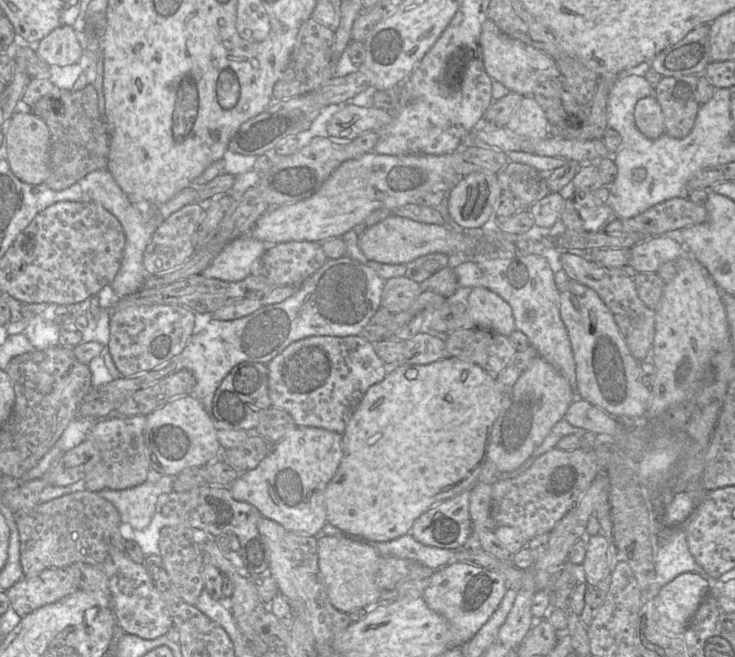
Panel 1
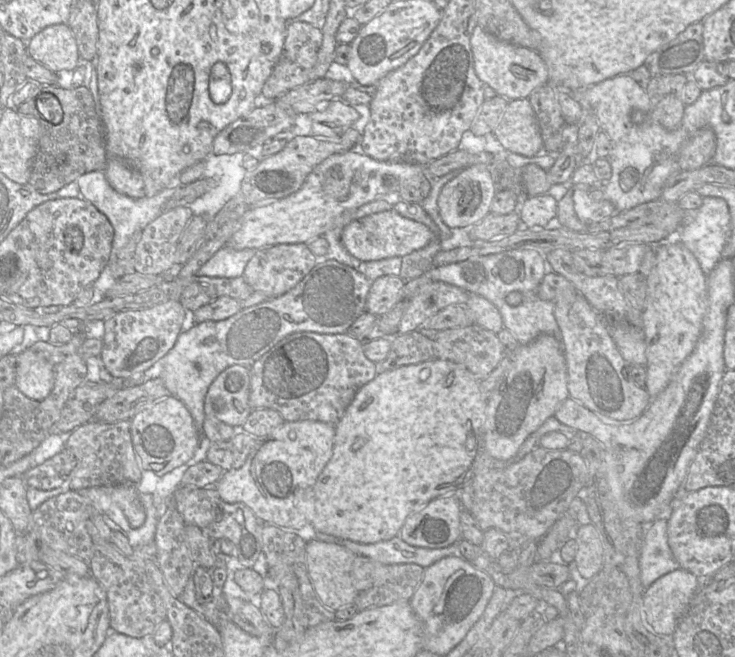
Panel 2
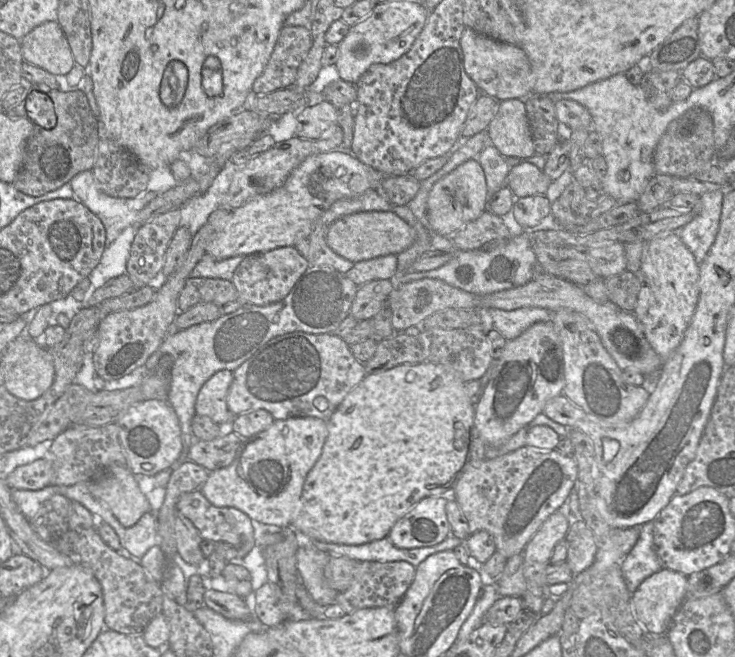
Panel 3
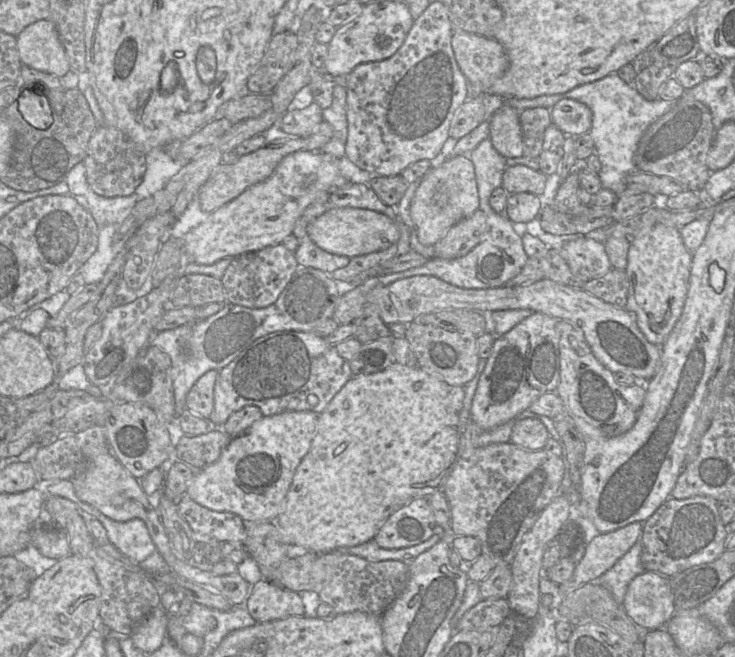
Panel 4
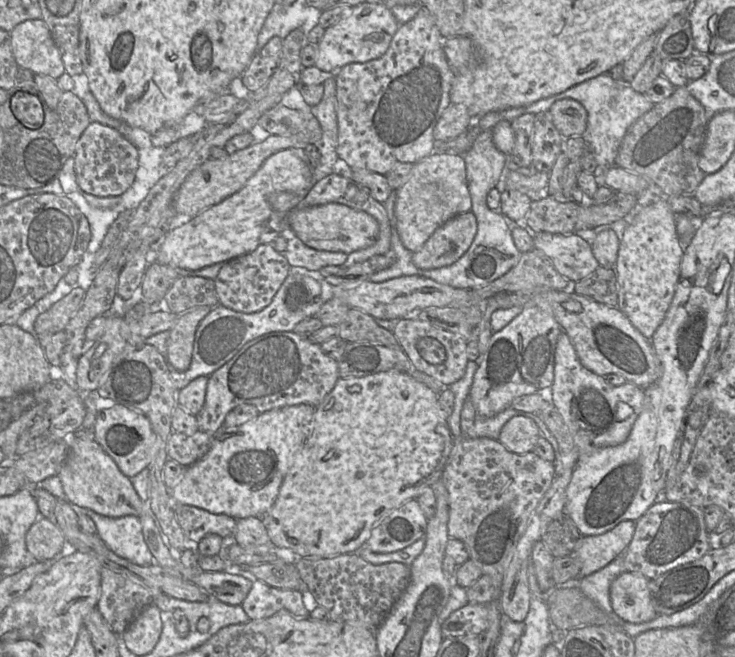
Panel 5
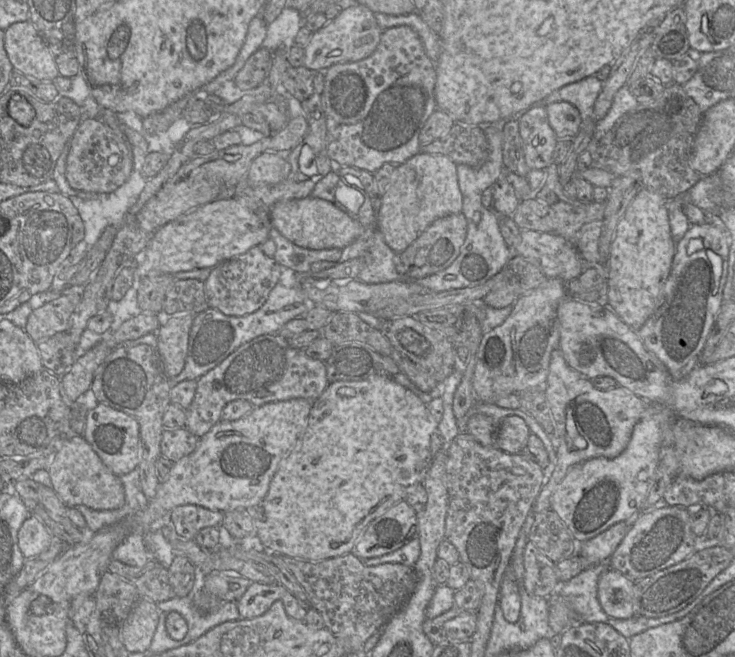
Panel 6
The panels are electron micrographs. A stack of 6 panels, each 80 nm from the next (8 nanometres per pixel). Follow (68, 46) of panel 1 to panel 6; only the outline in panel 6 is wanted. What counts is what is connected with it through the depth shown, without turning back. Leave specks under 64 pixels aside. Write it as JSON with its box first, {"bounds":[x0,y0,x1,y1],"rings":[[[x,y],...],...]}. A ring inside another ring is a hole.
{"bounds":[4,22,60,81],"rings":[[[16,22],[4,32],[5,51],[15,71],[51,81],[60,75],[53,55],[32,22]]]}

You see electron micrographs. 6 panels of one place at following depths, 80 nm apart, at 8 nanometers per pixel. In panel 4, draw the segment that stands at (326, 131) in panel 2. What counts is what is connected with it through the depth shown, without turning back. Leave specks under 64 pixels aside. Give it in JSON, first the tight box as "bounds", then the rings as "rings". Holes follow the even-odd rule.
{"bounds":[277,102,324,137],"rings":[[[312,102],[303,109],[287,110],[277,121],[287,134],[306,137],[312,134],[324,121],[323,109]]]}

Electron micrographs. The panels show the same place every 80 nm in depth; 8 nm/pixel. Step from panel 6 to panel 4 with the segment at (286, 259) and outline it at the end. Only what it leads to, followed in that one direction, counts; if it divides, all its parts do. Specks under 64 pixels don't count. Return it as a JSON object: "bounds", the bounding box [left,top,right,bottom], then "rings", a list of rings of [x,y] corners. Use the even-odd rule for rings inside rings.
{"bounds":[292,219,349,273],"rings":[[[298,219],[292,232],[299,241],[299,246],[294,252],[299,266],[312,267],[330,273],[349,264],[349,257],[335,255],[318,247],[306,232],[306,225],[307,222]]]}

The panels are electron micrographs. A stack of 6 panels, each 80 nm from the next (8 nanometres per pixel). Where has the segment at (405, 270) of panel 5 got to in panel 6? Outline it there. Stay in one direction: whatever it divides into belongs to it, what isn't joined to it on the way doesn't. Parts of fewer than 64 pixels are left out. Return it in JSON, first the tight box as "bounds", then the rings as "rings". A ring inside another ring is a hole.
{"bounds":[357,230,409,284],"rings":[[[377,230],[372,245],[366,254],[360,257],[365,261],[357,279],[368,284],[409,280],[397,271],[396,255],[397,253],[387,245],[383,235]]]}

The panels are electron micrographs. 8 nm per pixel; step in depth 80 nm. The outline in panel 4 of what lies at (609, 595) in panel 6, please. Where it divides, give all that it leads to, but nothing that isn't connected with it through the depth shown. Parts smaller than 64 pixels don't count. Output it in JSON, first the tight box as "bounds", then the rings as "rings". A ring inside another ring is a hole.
{"bounds":[621,571,676,631],"rings":[[[651,571],[630,582],[621,605],[626,614],[647,631],[663,629],[676,612],[668,578]]]}

